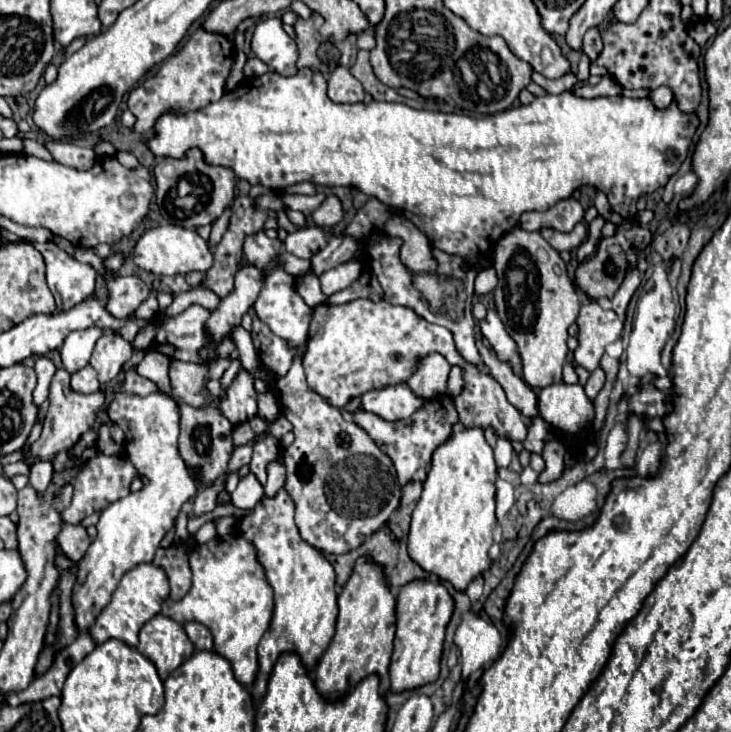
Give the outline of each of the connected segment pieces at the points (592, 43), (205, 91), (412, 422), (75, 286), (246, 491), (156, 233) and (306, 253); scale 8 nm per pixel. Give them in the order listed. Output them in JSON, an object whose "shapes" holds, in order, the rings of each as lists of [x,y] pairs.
{"shapes":[[[[591,28],[583,38],[583,52],[591,58],[591,62],[595,62],[595,58],[601,54],[601,48],[603,48],[603,42],[601,42],[599,30]]],[[[203,28],[191,34],[187,44],[183,44],[177,50],[177,54],[167,58],[153,78],[143,80],[137,88],[129,92],[127,106],[137,118],[135,122],[137,132],[141,134],[151,132],[155,120],[165,110],[187,112],[187,110],[199,110],[211,102],[217,102],[225,92],[225,80],[233,66],[233,58],[235,58],[235,48],[227,36],[211,34],[211,32],[205,32]]],[[[441,396],[441,400],[429,400],[423,410],[415,412],[407,420],[397,420],[397,422],[385,422],[383,418],[369,414],[369,412],[353,412],[353,420],[371,436],[371,440],[393,460],[399,482],[407,484],[411,480],[425,480],[429,464],[431,464],[431,454],[433,450],[443,444],[451,436],[453,424],[459,420],[459,414],[455,410],[453,398],[451,396]]],[[[55,242],[37,244],[35,248],[43,254],[47,264],[47,284],[51,286],[57,308],[69,310],[95,290],[95,270],[89,264],[77,262],[65,250],[59,250]]],[[[247,474],[239,480],[237,490],[231,494],[231,502],[241,510],[251,510],[263,496],[263,486],[253,474]]],[[[165,224],[165,226],[157,226],[157,228],[147,230],[137,240],[135,250],[133,250],[133,262],[141,270],[147,270],[155,276],[173,276],[173,274],[183,274],[185,276],[193,270],[205,274],[211,268],[213,250],[207,246],[207,242],[195,230]]],[[[319,226],[299,228],[297,232],[289,234],[287,240],[283,242],[287,252],[291,252],[297,258],[305,258],[305,260],[317,254],[325,244],[327,244],[327,234]]]]}

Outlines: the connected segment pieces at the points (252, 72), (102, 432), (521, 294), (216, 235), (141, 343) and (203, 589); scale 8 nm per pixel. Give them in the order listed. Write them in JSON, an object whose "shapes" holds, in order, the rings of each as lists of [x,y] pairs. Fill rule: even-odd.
{"shapes":[[[[249,58],[247,64],[245,64],[245,76],[247,76],[247,78],[261,76],[261,74],[265,74],[267,70],[269,70],[269,66],[263,64],[263,62],[259,62],[259,58]]],[[[101,426],[99,432],[97,432],[97,436],[99,436],[99,452],[103,452],[103,454],[107,454],[107,456],[119,456],[119,454],[123,454],[123,446],[119,446],[119,444],[111,438],[109,426]]],[[[515,228],[497,242],[493,268],[499,278],[495,288],[495,306],[519,346],[523,380],[531,388],[561,382],[563,364],[567,360],[567,328],[575,322],[581,306],[579,292],[567,274],[567,264],[559,252],[549,246],[541,232]]],[[[227,208],[217,220],[215,220],[215,224],[213,224],[213,230],[211,230],[211,248],[221,240],[221,236],[225,234],[225,230],[227,230],[227,226],[229,226],[229,218],[231,218],[231,210]]],[[[147,326],[141,334],[137,334],[133,346],[137,350],[147,350],[151,346],[151,342],[153,342],[153,336],[155,336],[155,326]]],[[[239,534],[217,536],[211,542],[197,546],[193,550],[193,554],[189,556],[189,564],[191,564],[191,574],[193,574],[191,590],[177,602],[175,600],[165,600],[161,614],[167,616],[167,618],[173,618],[179,624],[191,622],[191,620],[205,624],[213,634],[215,652],[231,662],[235,678],[241,684],[251,686],[255,682],[255,676],[257,676],[257,670],[259,670],[257,646],[259,646],[259,640],[263,638],[265,630],[269,628],[269,622],[271,622],[271,616],[273,616],[273,604],[275,604],[271,584],[267,582],[267,576],[265,576],[265,570],[263,570],[259,558],[257,558],[255,546],[251,546],[251,542],[247,542]]]]}

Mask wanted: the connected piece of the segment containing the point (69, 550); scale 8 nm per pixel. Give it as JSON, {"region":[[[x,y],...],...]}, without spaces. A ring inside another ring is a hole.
{"region":[[[63,524],[61,532],[59,532],[59,548],[61,552],[71,558],[71,562],[79,562],[79,558],[83,558],[83,554],[87,552],[91,538],[87,534],[87,530],[83,526],[73,526],[73,524]]]}

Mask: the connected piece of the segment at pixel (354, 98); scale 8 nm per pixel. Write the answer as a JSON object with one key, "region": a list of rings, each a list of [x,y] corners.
{"region":[[[337,66],[329,76],[329,98],[337,104],[361,102],[365,90],[361,82],[345,66]]]}

